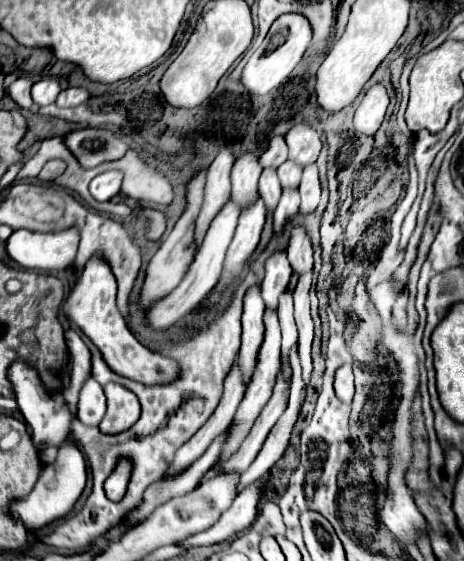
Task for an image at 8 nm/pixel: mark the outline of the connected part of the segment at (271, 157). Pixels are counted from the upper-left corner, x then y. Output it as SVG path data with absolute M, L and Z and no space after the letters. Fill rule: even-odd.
M274 136L274 138L268 142L264 154L260 156L260 162L262 162L264 168L266 168L266 166L278 168L286 158L288 158L288 146L286 146L284 138L282 138L282 136Z

